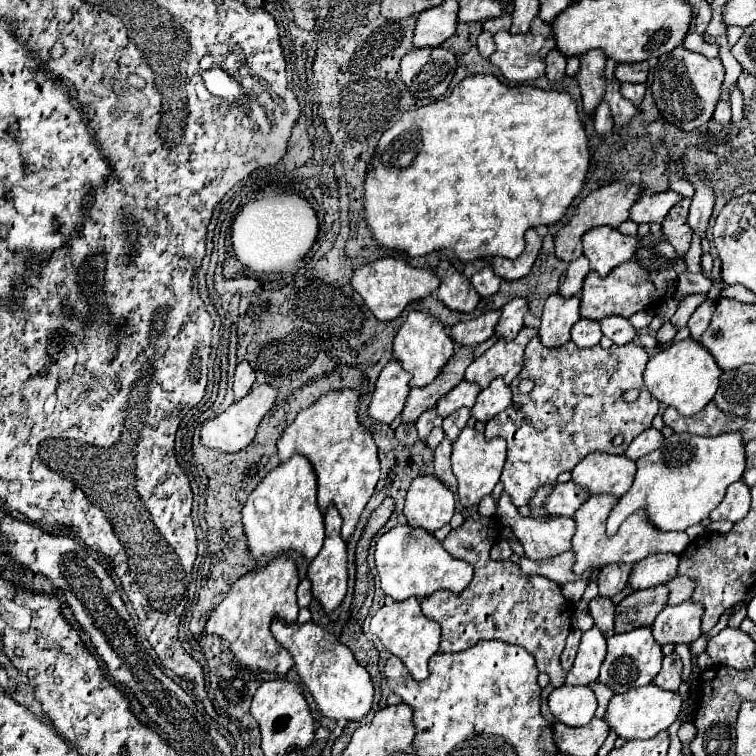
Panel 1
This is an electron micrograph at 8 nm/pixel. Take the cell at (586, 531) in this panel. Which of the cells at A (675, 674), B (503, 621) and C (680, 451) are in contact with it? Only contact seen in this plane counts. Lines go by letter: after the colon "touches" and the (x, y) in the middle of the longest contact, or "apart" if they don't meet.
A: apart
B: apart
C: touches (630, 516)

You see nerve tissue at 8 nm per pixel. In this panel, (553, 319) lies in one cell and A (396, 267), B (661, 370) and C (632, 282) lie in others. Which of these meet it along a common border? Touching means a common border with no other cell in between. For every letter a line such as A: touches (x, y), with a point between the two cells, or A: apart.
A: apart
B: apart
C: touches (580, 306)

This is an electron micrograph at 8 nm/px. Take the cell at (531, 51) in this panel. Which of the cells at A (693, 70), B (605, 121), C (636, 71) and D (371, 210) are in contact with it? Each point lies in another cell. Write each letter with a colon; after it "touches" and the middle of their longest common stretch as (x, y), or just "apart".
A: apart
B: apart
C: apart
D: touches (523, 83)

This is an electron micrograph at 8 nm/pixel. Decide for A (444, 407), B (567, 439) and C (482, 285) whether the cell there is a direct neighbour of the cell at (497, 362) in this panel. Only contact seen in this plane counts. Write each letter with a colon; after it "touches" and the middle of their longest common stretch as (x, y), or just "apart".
A: touches (473, 383)
B: touches (522, 360)
C: apart

